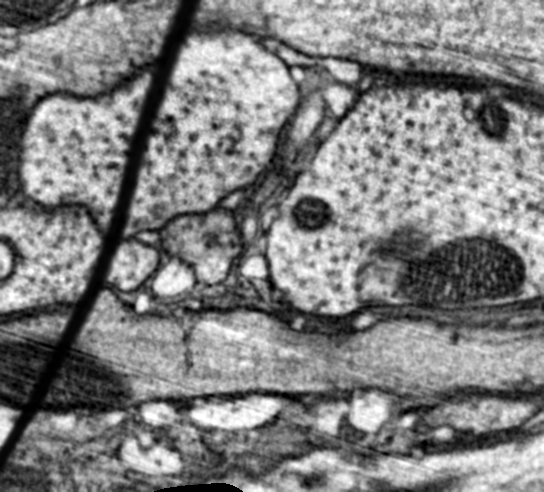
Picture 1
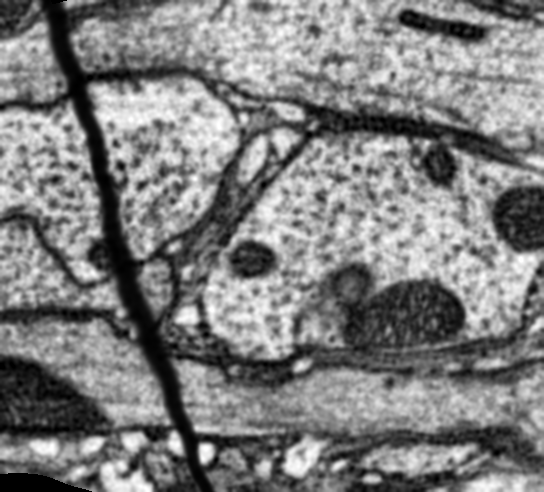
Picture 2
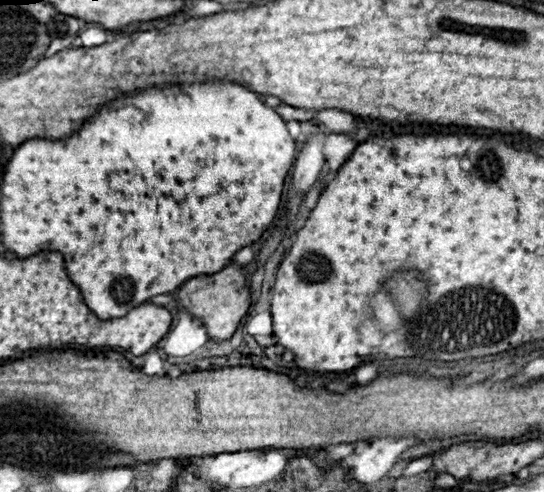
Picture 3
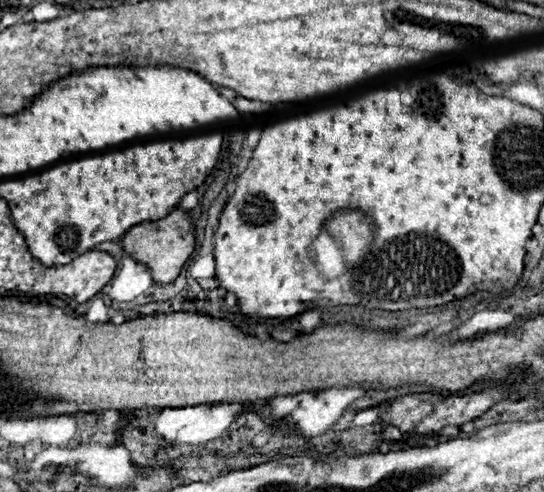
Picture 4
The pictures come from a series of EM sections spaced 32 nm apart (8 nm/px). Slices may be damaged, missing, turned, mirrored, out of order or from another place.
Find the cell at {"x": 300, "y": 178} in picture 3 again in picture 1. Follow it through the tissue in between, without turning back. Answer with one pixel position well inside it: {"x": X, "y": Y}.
{"x": 310, "y": 114}

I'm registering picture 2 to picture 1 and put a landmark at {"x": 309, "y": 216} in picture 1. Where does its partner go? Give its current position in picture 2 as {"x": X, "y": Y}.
{"x": 249, "y": 263}

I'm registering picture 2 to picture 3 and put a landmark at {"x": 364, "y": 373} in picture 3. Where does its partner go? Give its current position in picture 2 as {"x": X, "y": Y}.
{"x": 300, "y": 365}

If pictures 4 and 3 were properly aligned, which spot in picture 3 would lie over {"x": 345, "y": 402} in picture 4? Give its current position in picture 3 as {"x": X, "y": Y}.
{"x": 399, "y": 450}

